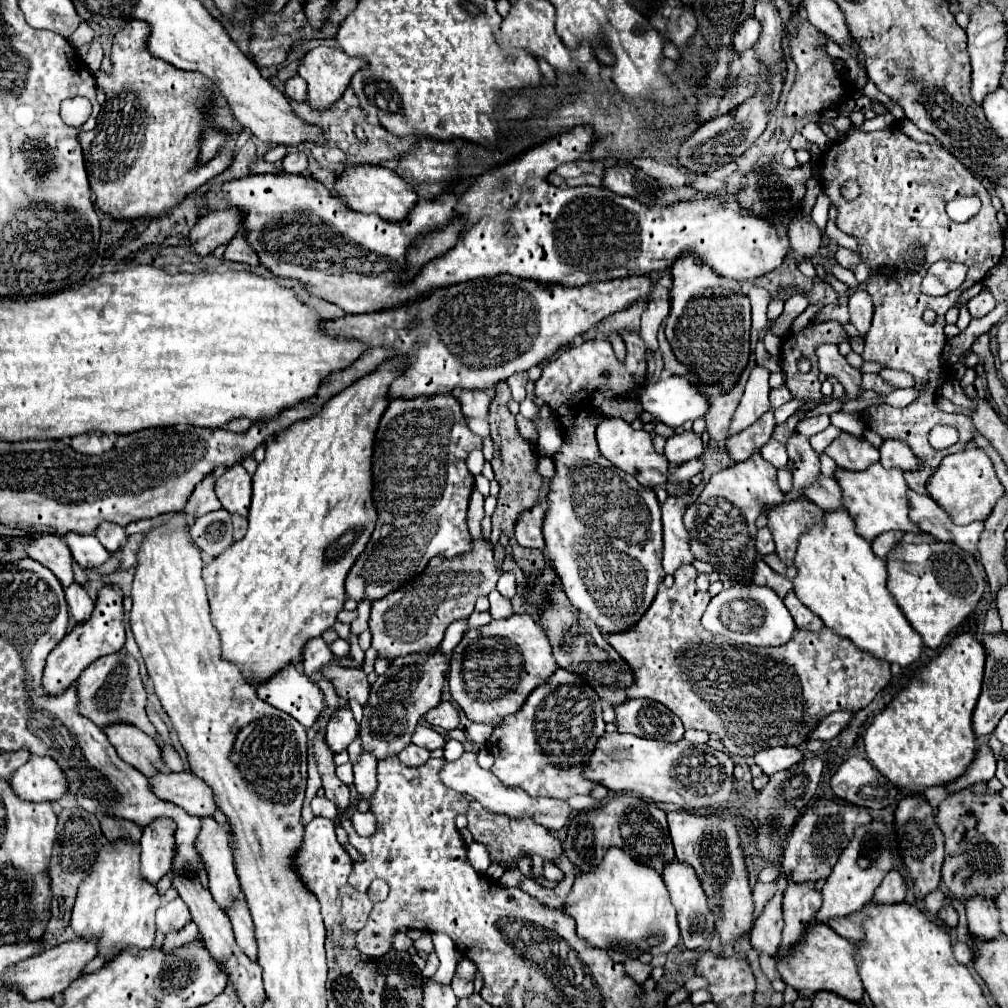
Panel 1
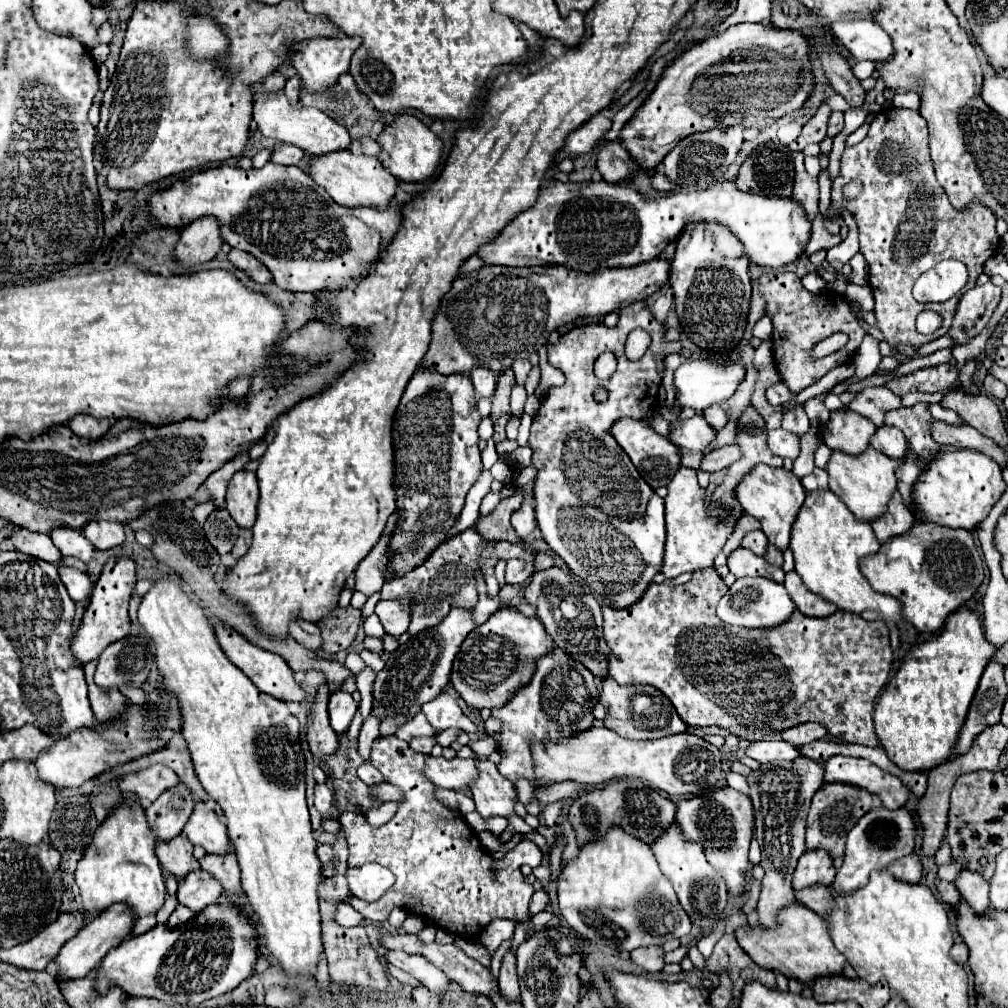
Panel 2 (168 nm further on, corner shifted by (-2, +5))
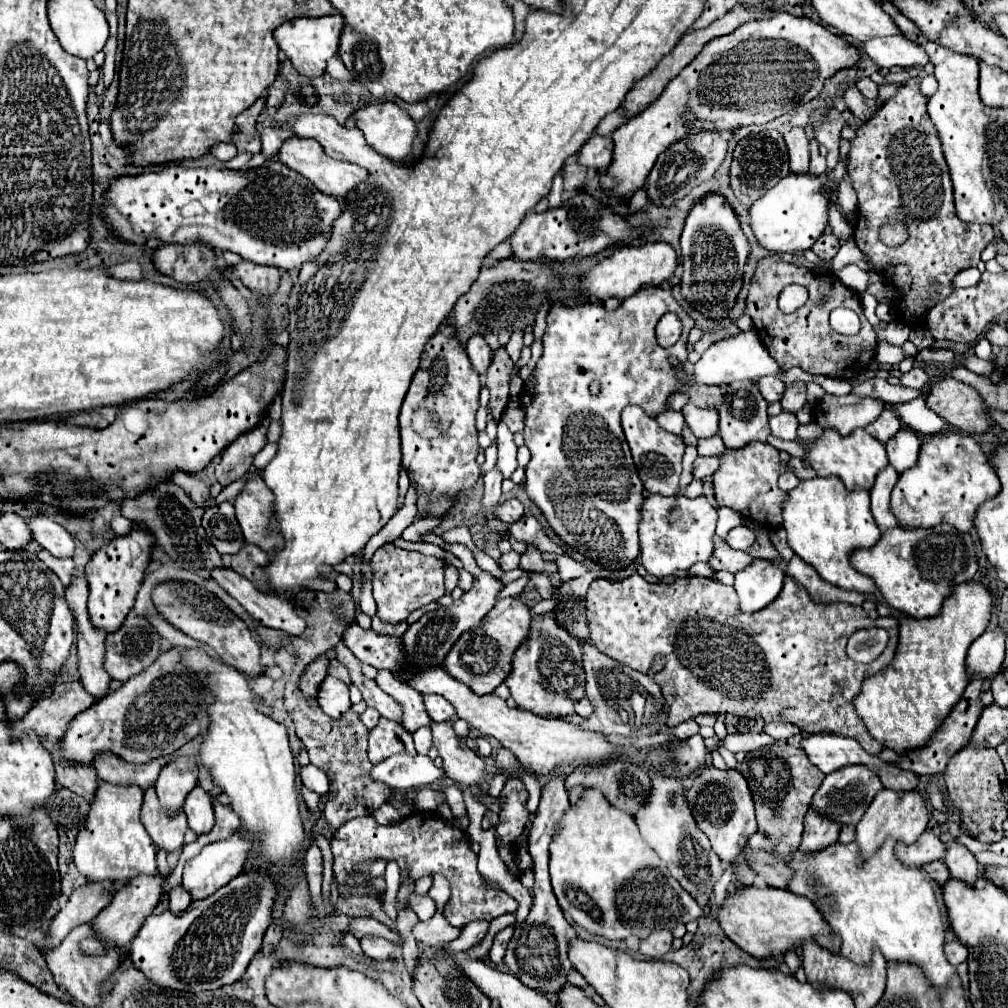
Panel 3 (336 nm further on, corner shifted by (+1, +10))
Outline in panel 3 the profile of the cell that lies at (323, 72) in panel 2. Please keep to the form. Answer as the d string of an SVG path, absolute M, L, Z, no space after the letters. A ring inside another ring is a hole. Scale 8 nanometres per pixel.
M339 13L323 15L323 17L297 17L281 25L273 37L281 51L285 51L287 59L293 63L293 67L299 73L305 73L307 77L317 77L319 73L325 73L325 63L337 55L339 49L339 37L343 31L345 19Z

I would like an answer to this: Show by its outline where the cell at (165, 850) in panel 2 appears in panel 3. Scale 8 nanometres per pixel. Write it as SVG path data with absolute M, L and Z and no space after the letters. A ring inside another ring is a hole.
M153 785L145 789L141 821L157 847L165 849L167 853L183 847L183 835L187 831L185 813L183 811L177 811L177 815L169 815L169 811L165 813Z

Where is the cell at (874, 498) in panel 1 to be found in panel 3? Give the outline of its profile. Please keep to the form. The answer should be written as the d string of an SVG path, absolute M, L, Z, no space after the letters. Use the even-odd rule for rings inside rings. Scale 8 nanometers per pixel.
M823 429L821 437L817 437L815 441L809 441L809 443L799 441L799 443L805 447L803 459L817 471L819 477L837 475L843 479L847 489L853 489L853 487L871 489L879 469L883 469L889 463L885 445L879 443L875 437L871 437L865 429L855 429L849 435L839 435L835 429Z

